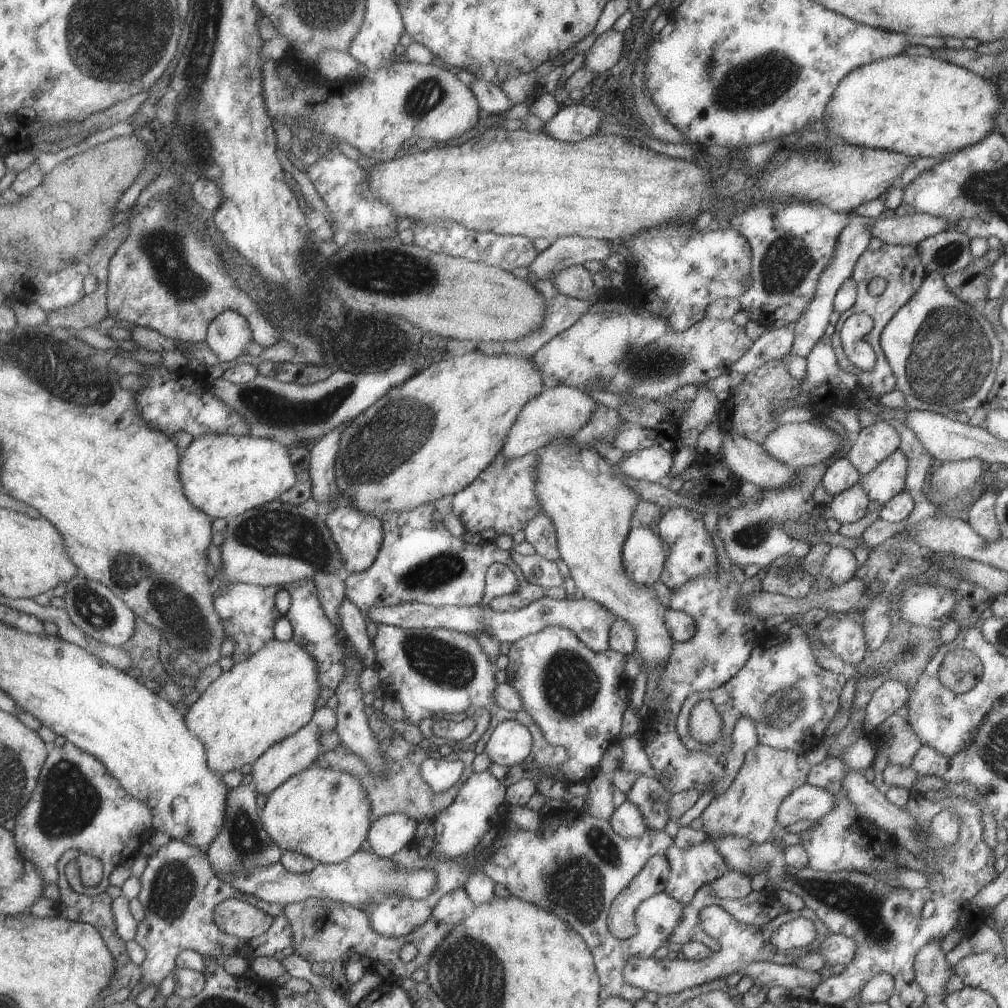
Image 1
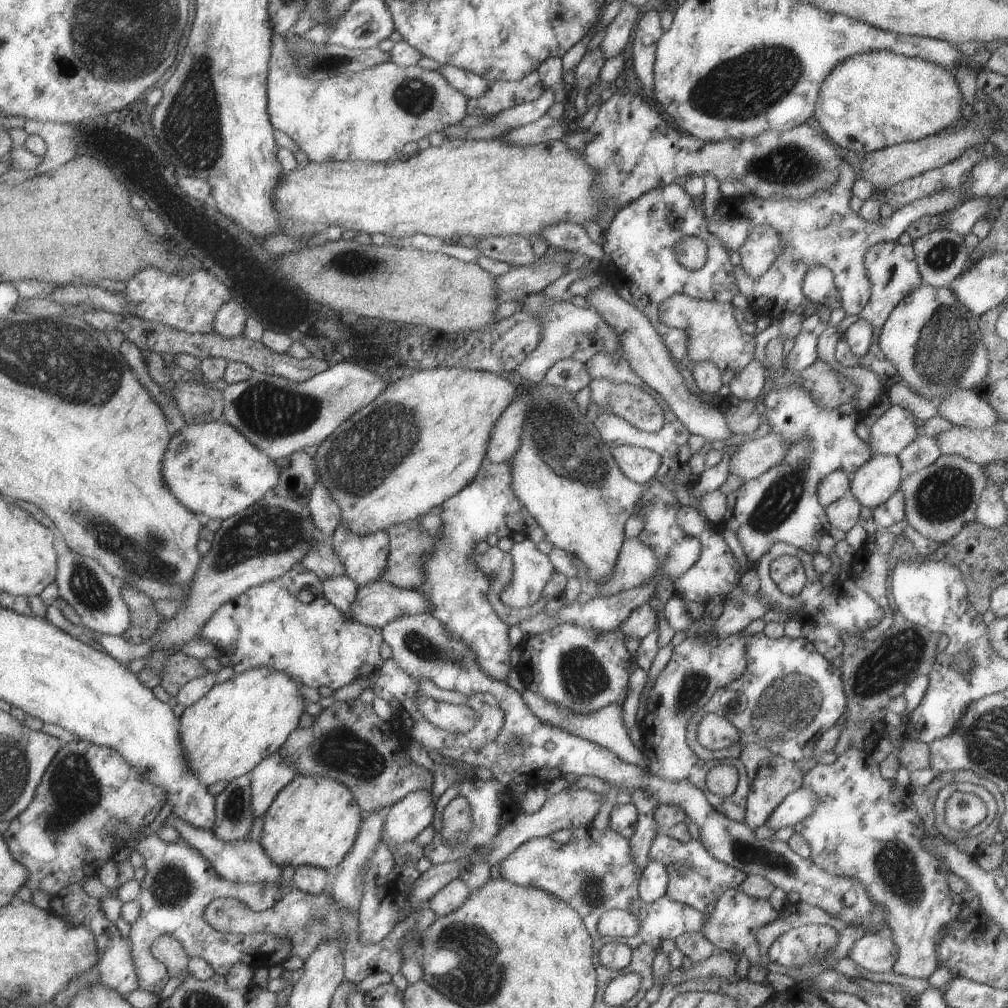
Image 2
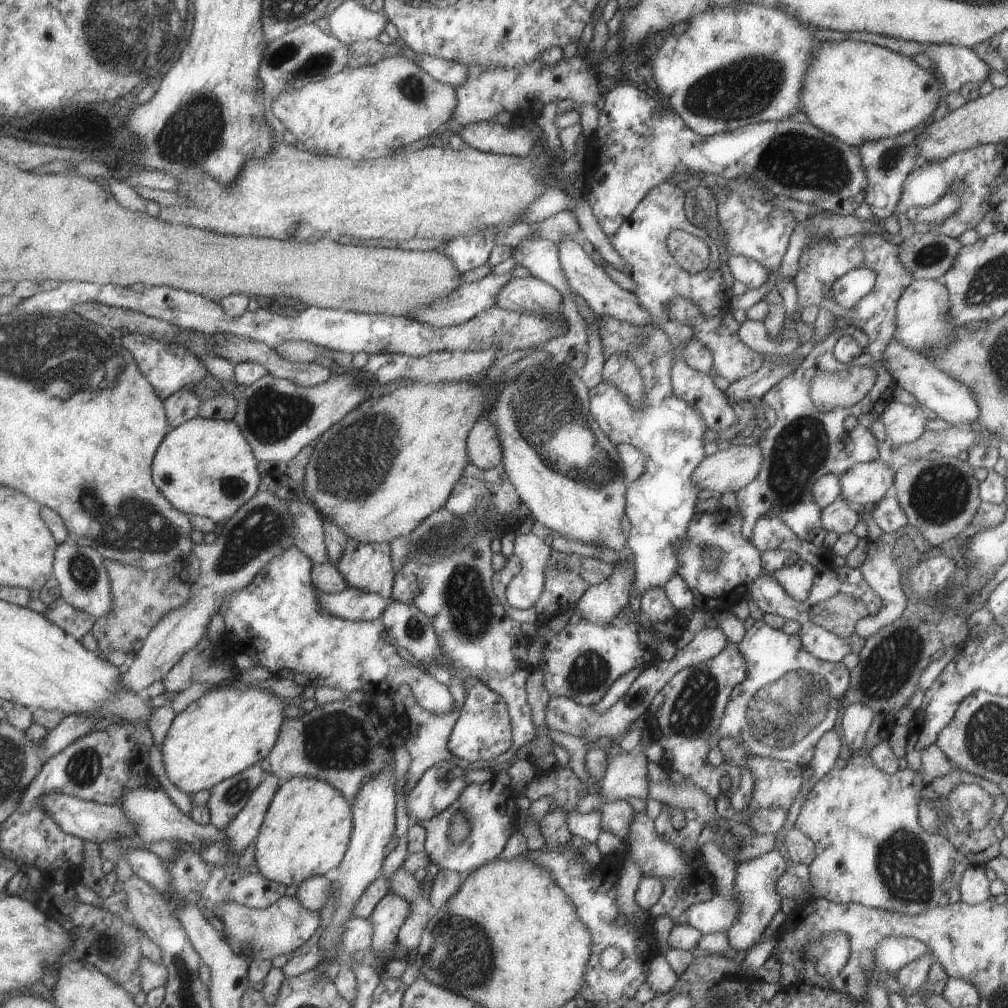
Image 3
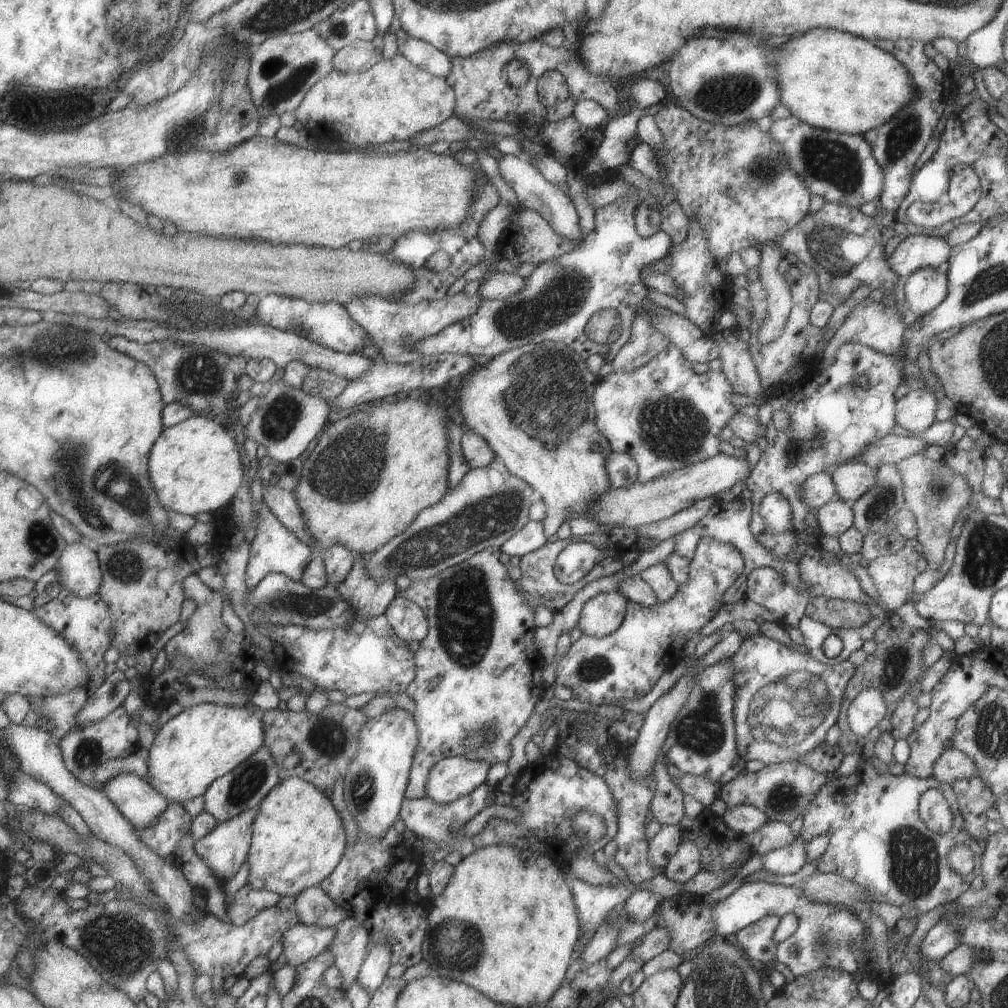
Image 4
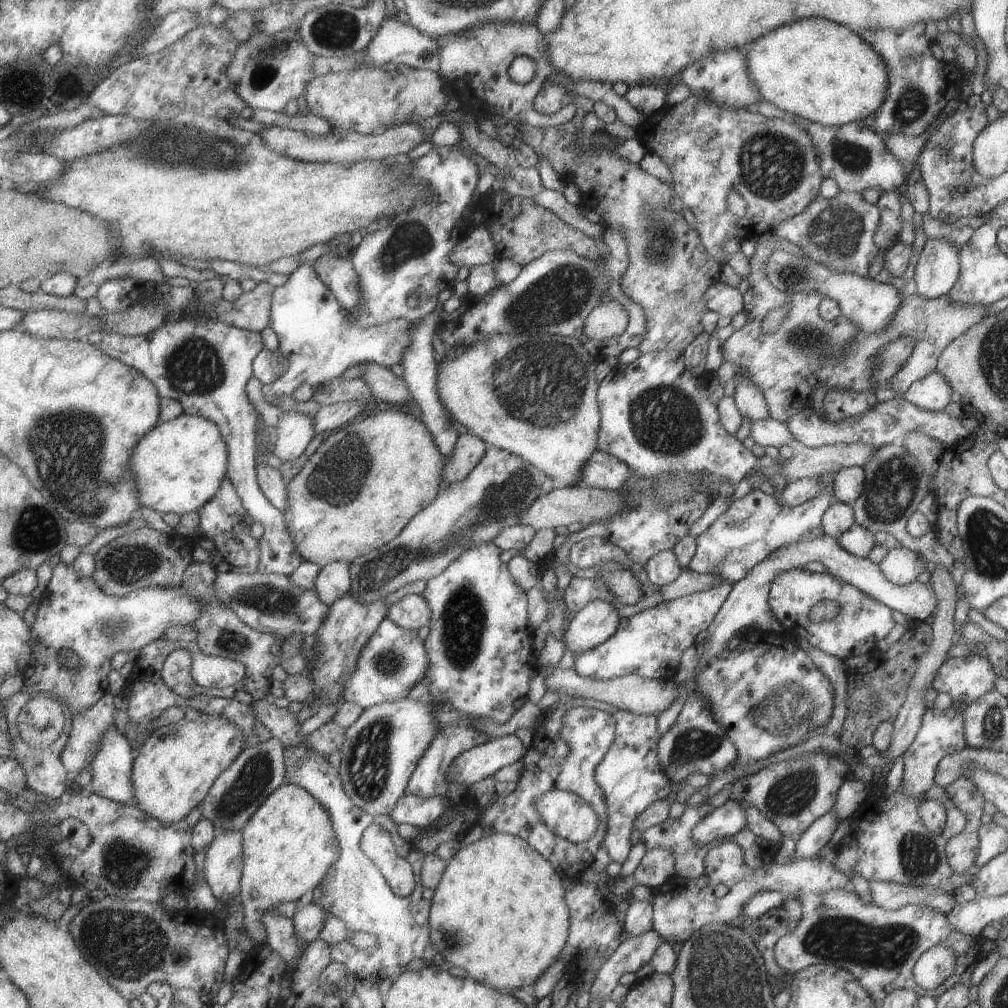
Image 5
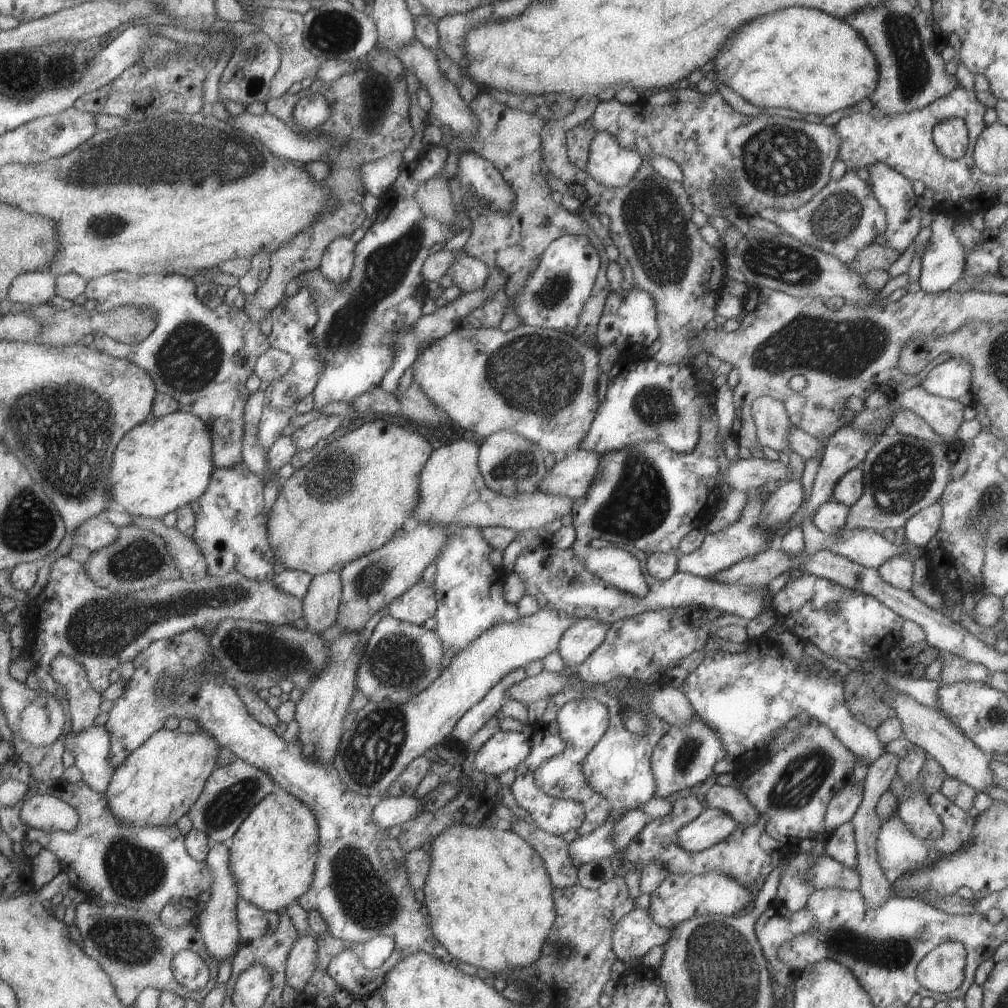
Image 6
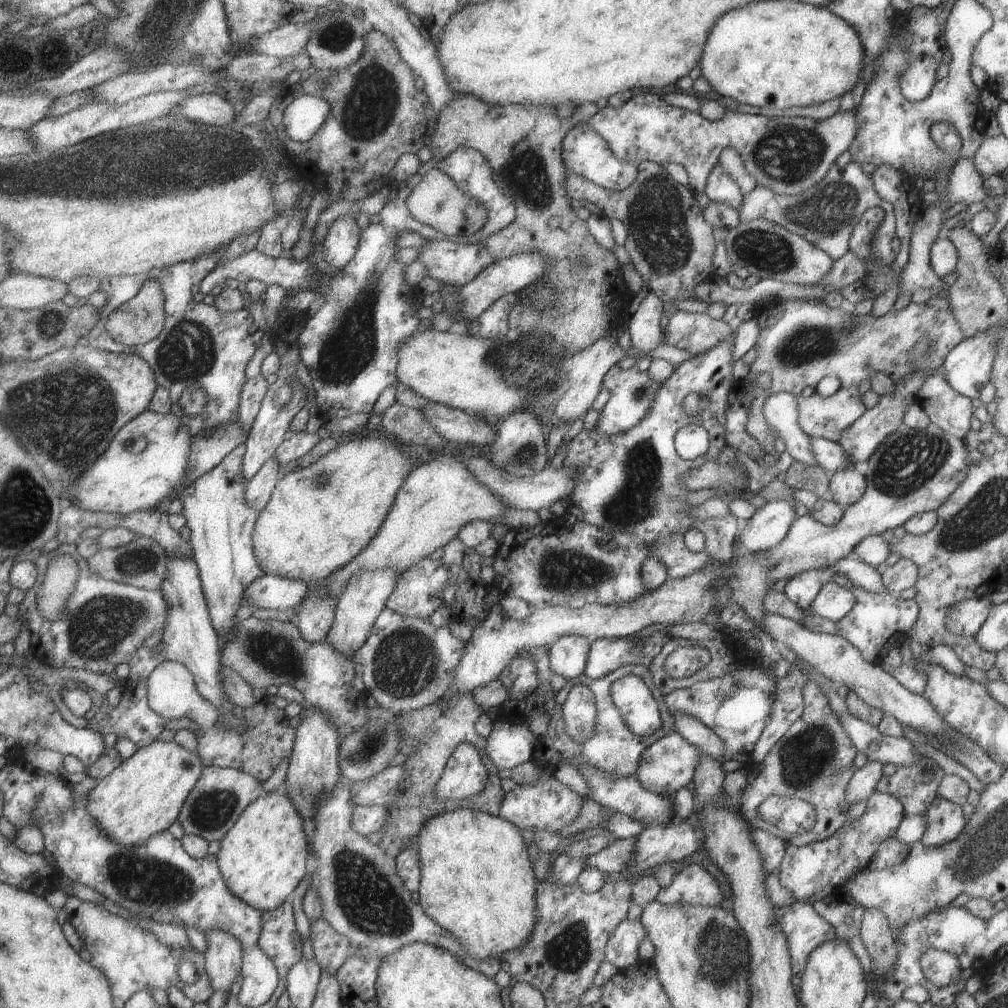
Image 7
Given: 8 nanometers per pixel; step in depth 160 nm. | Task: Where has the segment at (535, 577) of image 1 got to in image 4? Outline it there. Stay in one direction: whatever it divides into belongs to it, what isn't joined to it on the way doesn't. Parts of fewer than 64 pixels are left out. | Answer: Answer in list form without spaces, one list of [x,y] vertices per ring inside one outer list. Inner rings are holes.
[[[528,521],[521,530],[517,530],[516,534],[503,542],[499,550],[509,556],[516,555],[520,558],[526,553],[541,548],[545,543],[546,537],[541,522]]]

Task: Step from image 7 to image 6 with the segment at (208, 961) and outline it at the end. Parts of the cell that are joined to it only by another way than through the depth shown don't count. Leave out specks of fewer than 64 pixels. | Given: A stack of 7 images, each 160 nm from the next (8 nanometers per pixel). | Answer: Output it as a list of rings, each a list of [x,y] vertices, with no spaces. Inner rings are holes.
[[[209,840],[208,849],[209,852],[204,861],[207,863],[212,876],[210,897],[204,909],[195,918],[206,951],[220,963],[223,960],[227,960],[227,958],[231,958],[242,943],[238,935],[235,912],[236,902],[239,896],[236,886],[233,884],[233,875],[230,873],[228,867],[229,851],[227,844]]]

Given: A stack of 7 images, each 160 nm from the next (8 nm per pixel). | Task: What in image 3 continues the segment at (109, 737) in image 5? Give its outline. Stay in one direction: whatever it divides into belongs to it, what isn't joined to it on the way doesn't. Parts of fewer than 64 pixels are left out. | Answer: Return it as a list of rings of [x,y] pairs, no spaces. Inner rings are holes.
[[[139,786],[137,790],[125,790],[125,794],[121,796],[121,802],[119,802],[118,806],[125,813],[126,819],[130,823],[132,822],[137,838],[143,840],[143,842],[168,839],[187,842],[193,852],[200,854],[200,857],[205,862],[221,866],[225,864],[236,866],[237,859],[241,855],[241,853],[239,855],[231,855],[226,850],[223,834],[211,823],[200,825],[193,822],[191,817],[184,816],[161,788],[153,790],[153,788]]]

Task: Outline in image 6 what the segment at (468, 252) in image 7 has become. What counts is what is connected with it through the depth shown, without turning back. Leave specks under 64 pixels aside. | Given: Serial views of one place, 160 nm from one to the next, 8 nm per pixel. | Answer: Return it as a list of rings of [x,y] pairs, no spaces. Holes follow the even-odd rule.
[[[462,249],[453,253],[454,261],[447,267],[446,274],[451,276],[462,293],[477,290],[487,278],[488,268],[478,258],[465,254]]]

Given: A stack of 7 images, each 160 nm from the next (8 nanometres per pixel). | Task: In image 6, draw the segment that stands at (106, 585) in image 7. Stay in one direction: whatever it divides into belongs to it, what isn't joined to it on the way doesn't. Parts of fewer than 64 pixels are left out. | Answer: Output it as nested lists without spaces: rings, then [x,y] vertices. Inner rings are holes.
[[[68,554],[57,558],[53,563],[49,566],[49,575],[47,579],[47,583],[44,585],[41,592],[31,599],[26,606],[26,615],[23,619],[23,631],[24,636],[22,638],[22,644],[20,650],[23,650],[29,654],[32,658],[34,676],[37,678],[40,685],[38,686],[38,690],[41,693],[49,694],[49,692],[53,692],[53,684],[49,684],[49,680],[51,680],[50,674],[50,662],[55,658],[58,654],[64,654],[66,657],[72,658],[78,662],[79,665],[82,666],[84,671],[86,672],[86,679],[88,683],[93,687],[93,690],[96,693],[102,693],[107,686],[109,686],[110,682],[108,679],[109,673],[115,669],[119,668],[119,665],[125,661],[132,661],[139,652],[141,652],[147,645],[150,645],[153,641],[158,641],[161,639],[169,638],[174,634],[179,634],[180,632],[186,631],[187,629],[198,628],[201,629],[208,622],[217,623],[220,620],[225,619],[247,619],[253,622],[267,623],[267,624],[276,624],[282,625],[287,624],[291,625],[293,620],[302,617],[302,599],[298,599],[295,597],[290,597],[288,594],[283,594],[280,590],[277,590],[276,586],[273,586],[271,581],[256,581],[245,578],[242,574],[239,573],[227,573],[220,577],[203,577],[202,579],[189,582],[183,580],[181,577],[178,579],[171,579],[169,581],[162,581],[155,587],[149,587],[141,590],[134,590],[129,592],[119,592],[119,591],[108,591],[106,588],[100,587],[96,585],[96,582],[93,582],[87,576],[87,573],[84,571],[84,566],[73,560]]]

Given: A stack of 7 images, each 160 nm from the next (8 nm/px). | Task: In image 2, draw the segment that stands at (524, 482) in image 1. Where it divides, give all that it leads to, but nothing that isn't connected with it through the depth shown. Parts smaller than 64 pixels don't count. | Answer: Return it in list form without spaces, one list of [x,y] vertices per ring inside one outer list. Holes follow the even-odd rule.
[[[483,458],[478,466],[473,480],[464,486],[457,494],[446,498],[441,504],[441,512],[438,517],[441,519],[440,528],[435,532],[432,540],[430,553],[428,552],[426,562],[421,566],[424,572],[424,579],[415,591],[428,602],[429,610],[433,618],[436,618],[440,625],[458,638],[463,645],[467,645],[475,657],[478,667],[487,675],[496,681],[506,684],[509,671],[514,668],[509,663],[509,652],[513,647],[509,644],[509,626],[505,625],[501,618],[493,611],[493,608],[487,601],[487,586],[489,577],[478,569],[476,562],[472,559],[475,552],[475,544],[484,540],[489,534],[495,534],[497,537],[513,537],[517,532],[529,536],[532,530],[538,527],[533,517],[525,510],[519,499],[515,496],[510,485],[510,462],[490,463]]]

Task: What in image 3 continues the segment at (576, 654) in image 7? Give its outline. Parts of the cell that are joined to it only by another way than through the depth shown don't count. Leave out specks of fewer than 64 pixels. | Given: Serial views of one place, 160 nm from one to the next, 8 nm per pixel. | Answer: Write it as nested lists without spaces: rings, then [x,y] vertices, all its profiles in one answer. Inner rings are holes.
[[[624,560],[622,565],[617,566],[615,562],[607,581],[587,587],[575,604],[574,613],[596,625],[607,625],[621,609],[628,606],[627,594],[634,574],[632,564]]]

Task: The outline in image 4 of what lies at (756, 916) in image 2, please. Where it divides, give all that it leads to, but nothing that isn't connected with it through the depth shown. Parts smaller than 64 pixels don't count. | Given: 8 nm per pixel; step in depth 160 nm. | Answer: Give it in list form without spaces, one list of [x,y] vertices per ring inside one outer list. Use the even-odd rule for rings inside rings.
[[[797,836],[788,845],[766,852],[761,855],[761,869],[777,876],[797,872],[806,862],[806,844],[806,840]],[[761,914],[751,919],[741,927],[731,939],[741,946],[744,954],[757,962],[774,962],[777,942],[774,941],[774,932],[780,917],[777,915]]]

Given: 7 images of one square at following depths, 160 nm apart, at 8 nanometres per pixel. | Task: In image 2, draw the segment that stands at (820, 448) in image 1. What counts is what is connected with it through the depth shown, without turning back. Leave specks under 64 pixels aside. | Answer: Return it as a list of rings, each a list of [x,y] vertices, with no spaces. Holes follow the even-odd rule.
[[[769,432],[762,438],[749,438],[737,446],[728,458],[728,472],[747,482],[777,464],[787,449],[784,439],[775,433]]]

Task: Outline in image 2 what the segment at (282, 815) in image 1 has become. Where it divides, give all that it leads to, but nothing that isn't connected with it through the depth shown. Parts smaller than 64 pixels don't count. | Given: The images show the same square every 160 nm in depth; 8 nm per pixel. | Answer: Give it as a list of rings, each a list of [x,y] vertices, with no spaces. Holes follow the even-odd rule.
[[[296,775],[278,790],[262,816],[263,825],[258,843],[271,862],[279,868],[289,864],[293,868],[312,866],[327,870],[331,866],[337,866],[351,848],[362,816],[362,810],[355,804],[353,795],[345,785],[327,777]]]

